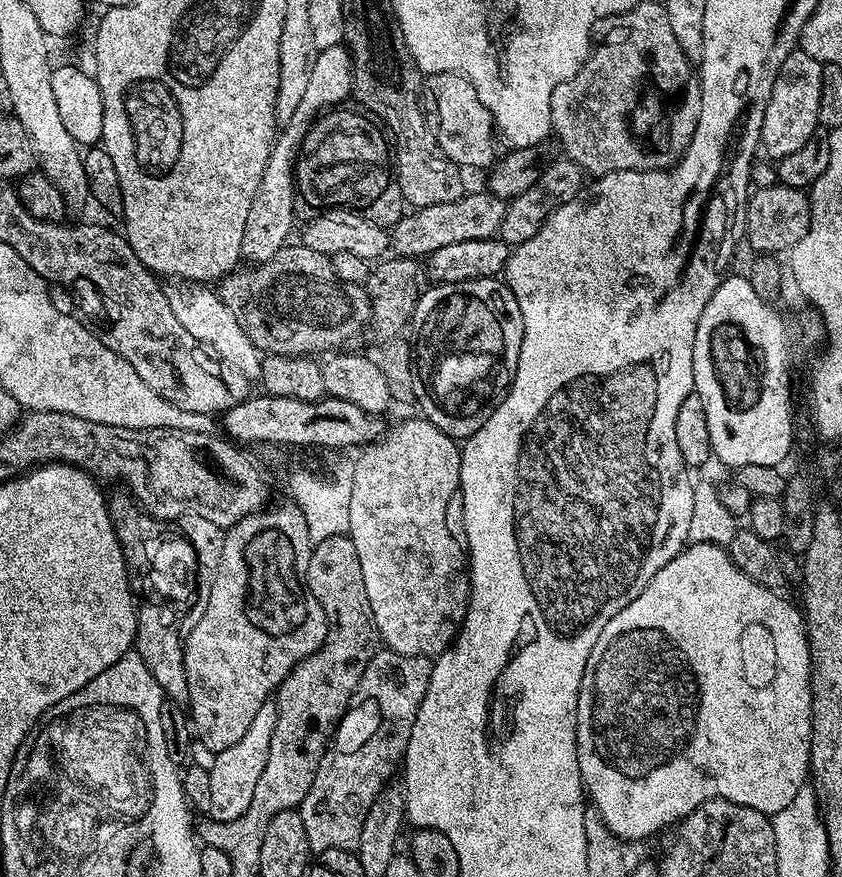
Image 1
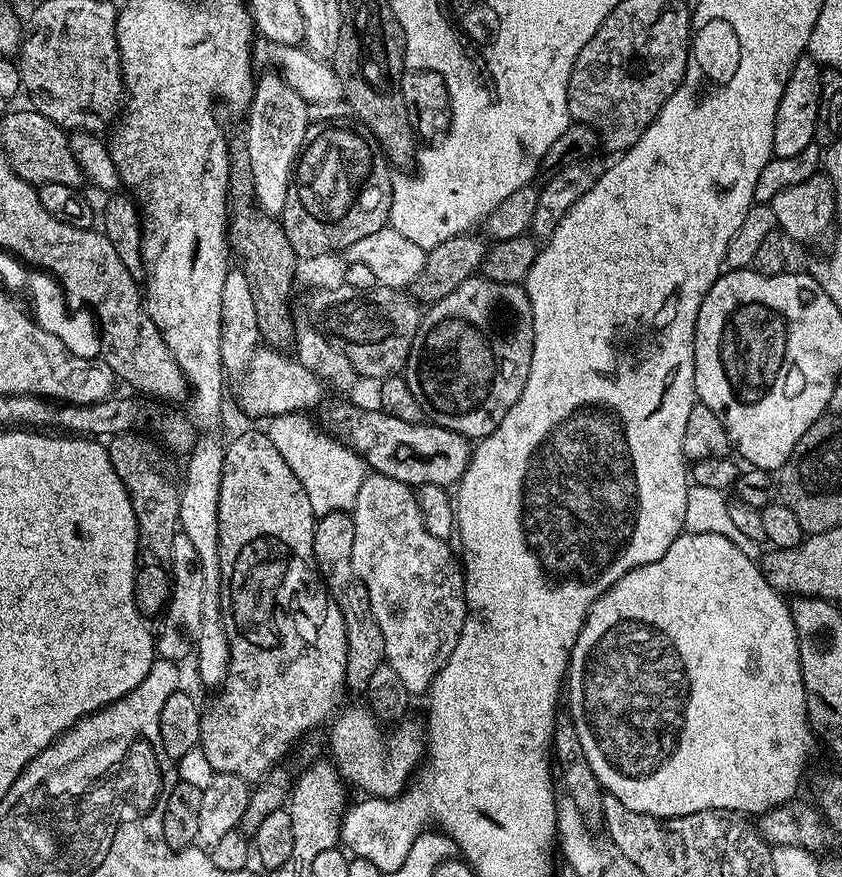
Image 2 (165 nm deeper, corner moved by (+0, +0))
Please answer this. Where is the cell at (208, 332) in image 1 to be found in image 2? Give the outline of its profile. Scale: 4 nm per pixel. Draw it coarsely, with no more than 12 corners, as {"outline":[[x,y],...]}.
{"outline":[[257,348],[242,374],[248,416],[307,413],[326,393],[295,358]]}

